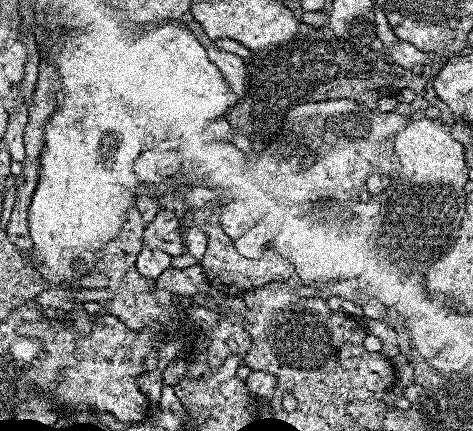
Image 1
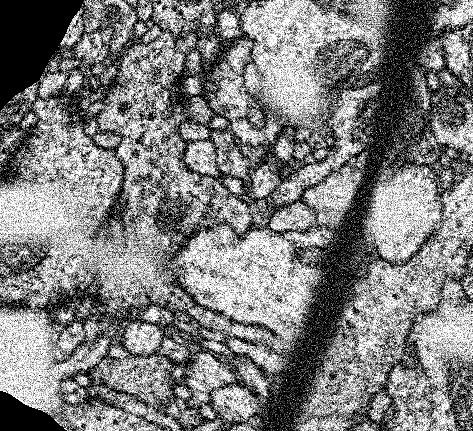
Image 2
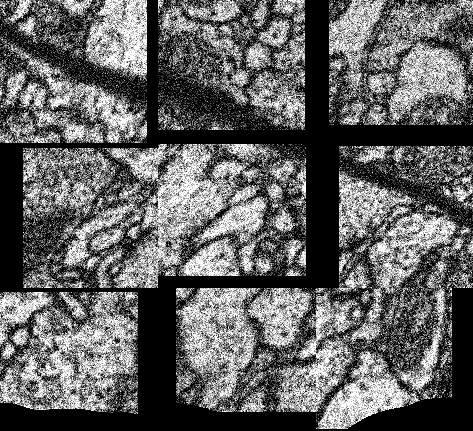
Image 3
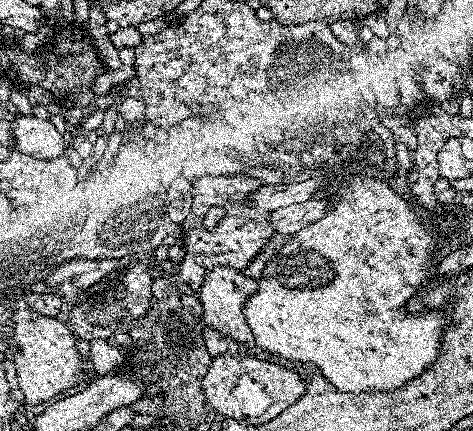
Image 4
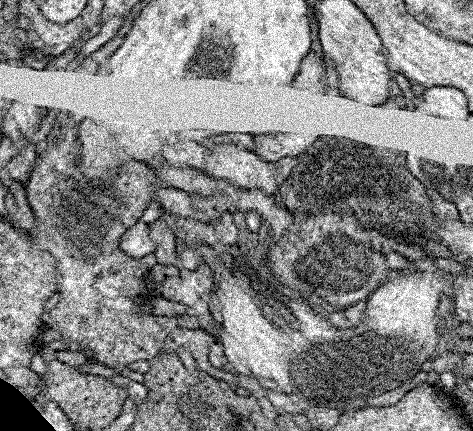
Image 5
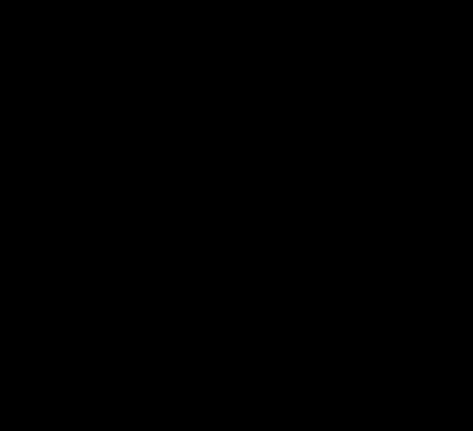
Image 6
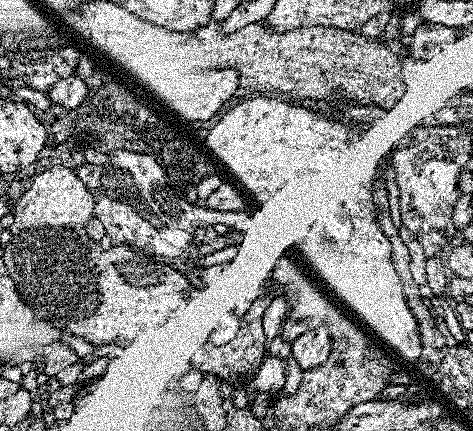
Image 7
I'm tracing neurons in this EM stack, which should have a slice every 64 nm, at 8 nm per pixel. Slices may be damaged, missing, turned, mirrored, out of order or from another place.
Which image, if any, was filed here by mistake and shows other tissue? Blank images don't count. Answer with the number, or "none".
3

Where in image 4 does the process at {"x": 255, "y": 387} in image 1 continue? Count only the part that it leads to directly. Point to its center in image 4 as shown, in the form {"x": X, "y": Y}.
{"x": 126, "y": 36}

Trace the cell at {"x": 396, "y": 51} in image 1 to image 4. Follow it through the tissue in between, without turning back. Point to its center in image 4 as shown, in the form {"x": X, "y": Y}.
{"x": 110, "y": 424}

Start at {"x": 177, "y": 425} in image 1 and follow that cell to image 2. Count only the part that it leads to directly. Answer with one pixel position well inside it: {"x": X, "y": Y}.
{"x": 71, "y": 87}

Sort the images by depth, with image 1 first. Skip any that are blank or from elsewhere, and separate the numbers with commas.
1, 7, 2, 5, 4

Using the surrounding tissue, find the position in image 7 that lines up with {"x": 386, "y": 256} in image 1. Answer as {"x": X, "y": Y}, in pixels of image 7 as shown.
{"x": 75, "y": 301}

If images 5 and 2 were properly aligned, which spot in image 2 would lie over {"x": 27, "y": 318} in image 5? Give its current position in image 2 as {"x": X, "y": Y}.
{"x": 69, "y": 139}

